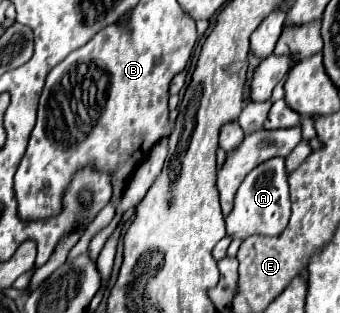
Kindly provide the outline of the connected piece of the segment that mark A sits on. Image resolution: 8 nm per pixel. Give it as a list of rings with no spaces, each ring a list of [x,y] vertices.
[[[274,157],[264,161],[264,165],[258,165],[244,177],[236,199],[234,209],[226,217],[226,233],[230,237],[246,239],[250,235],[278,235],[286,225],[290,217],[290,201],[288,201],[288,181],[286,181],[286,169],[284,169],[284,157]]]

